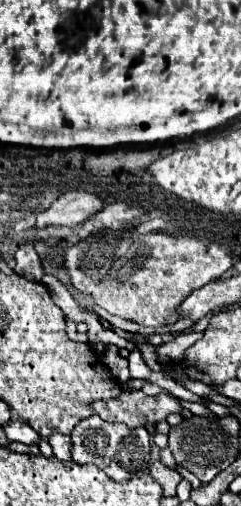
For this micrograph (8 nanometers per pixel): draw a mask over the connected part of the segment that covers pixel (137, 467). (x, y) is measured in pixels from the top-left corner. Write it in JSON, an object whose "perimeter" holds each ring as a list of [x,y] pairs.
{"perimeter":[[[93,414],[93,416],[81,420],[73,428],[71,440],[73,440],[73,460],[77,464],[95,464],[115,482],[123,482],[133,476],[141,476],[145,472],[149,472],[151,436],[145,428],[127,430],[127,426],[123,426],[123,424],[109,424]]]}

